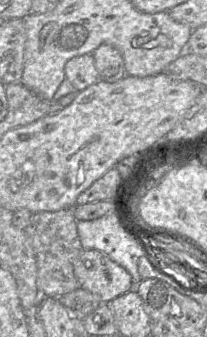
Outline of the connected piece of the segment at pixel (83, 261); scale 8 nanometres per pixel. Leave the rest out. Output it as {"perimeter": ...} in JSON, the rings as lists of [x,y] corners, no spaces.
{"perimeter":[[[98,250],[81,251],[74,261],[74,275],[80,288],[98,296],[104,304],[132,289],[129,272]]]}

